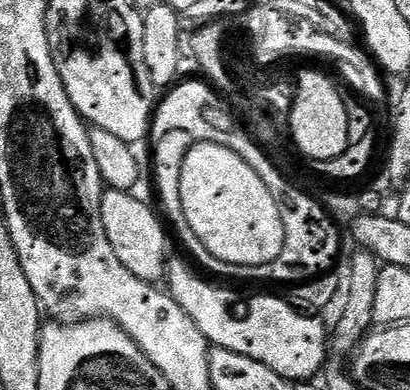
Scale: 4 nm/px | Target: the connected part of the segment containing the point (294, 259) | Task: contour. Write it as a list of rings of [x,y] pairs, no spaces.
[[[183,129],[183,131],[173,131],[171,135],[167,135],[167,131],[163,133],[163,137],[159,139],[149,139],[150,146],[155,150],[155,187],[159,190],[159,199],[163,202],[163,207],[167,210],[166,222],[169,224],[171,222],[170,230],[173,232],[175,230],[175,235],[177,238],[183,242],[183,247],[204,267],[207,271],[212,271],[215,275],[220,275],[223,279],[236,279],[237,282],[251,283],[256,279],[259,283],[287,283],[286,285],[298,285],[301,283],[306,283],[308,279],[317,279],[321,275],[327,274],[328,271],[332,270],[336,266],[337,261],[334,259],[311,259],[311,255],[285,255],[281,253],[281,257],[277,257],[277,261],[273,261],[269,265],[261,265],[260,267],[238,267],[237,265],[229,265],[228,263],[220,263],[217,257],[213,257],[209,253],[209,249],[205,249],[205,245],[201,245],[201,241],[195,237],[193,229],[189,229],[189,221],[185,221],[183,216],[183,206],[181,205],[181,185],[179,184],[179,174],[183,168],[183,162],[185,157],[189,153],[189,149],[195,144],[197,144],[197,137],[191,137],[193,131],[189,129]]]

